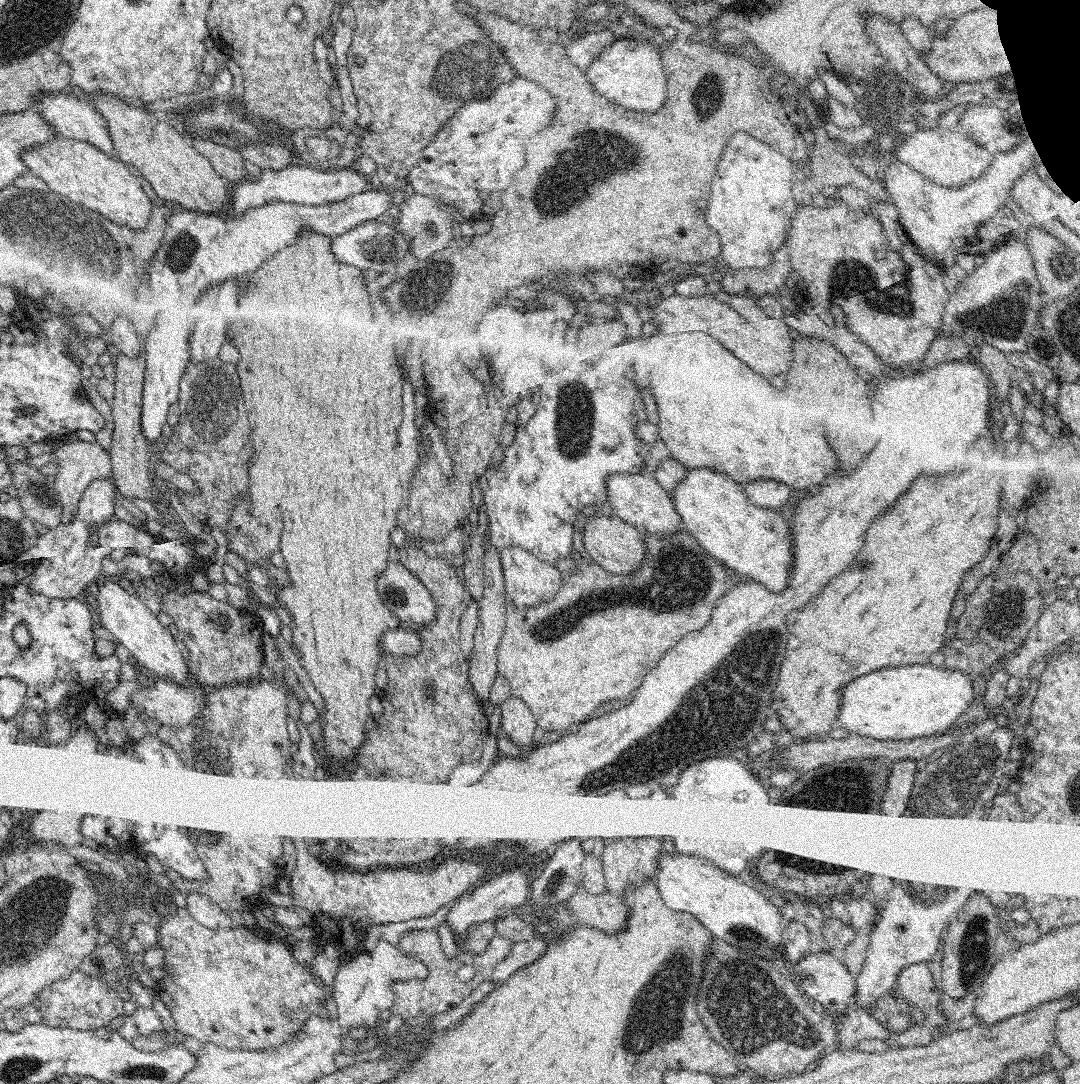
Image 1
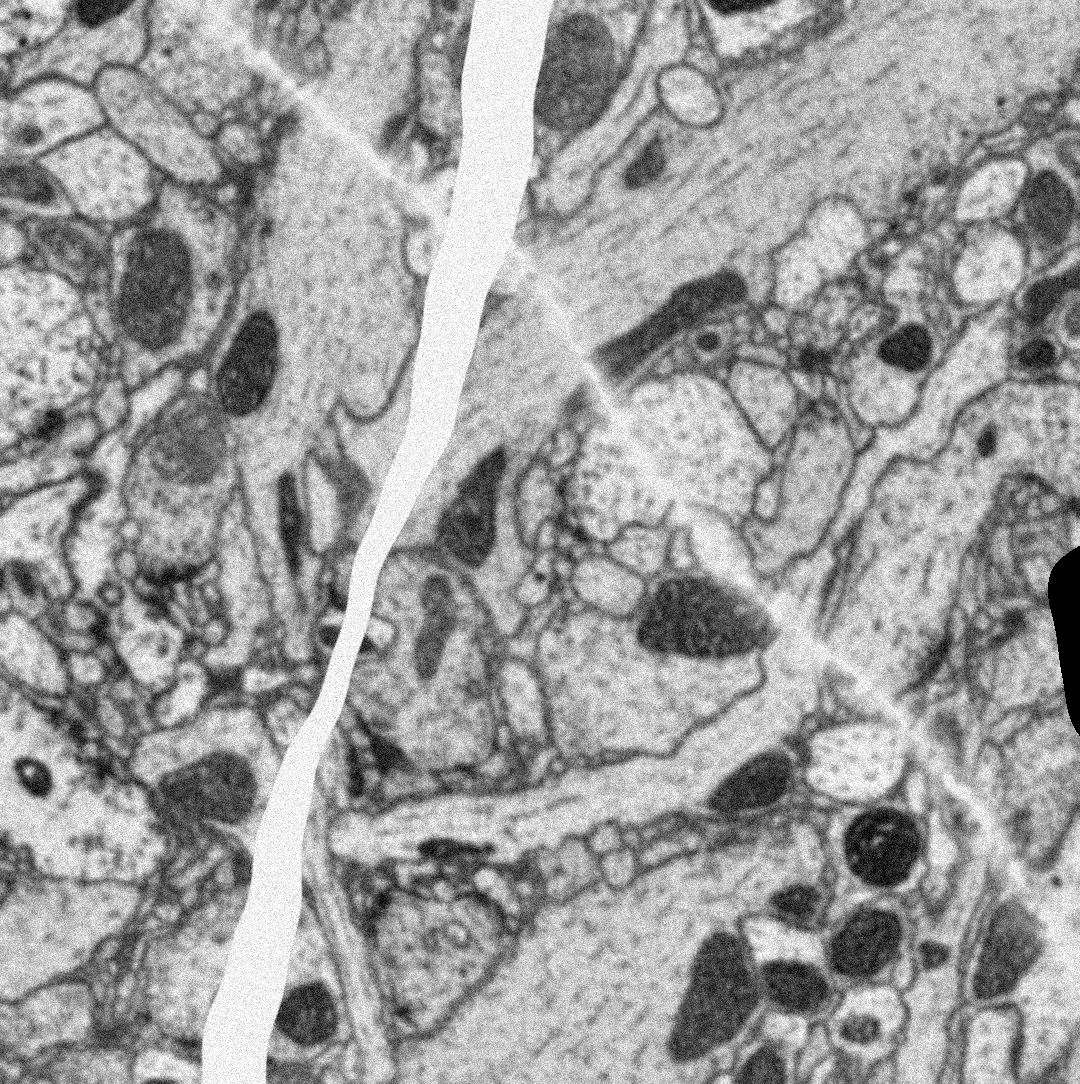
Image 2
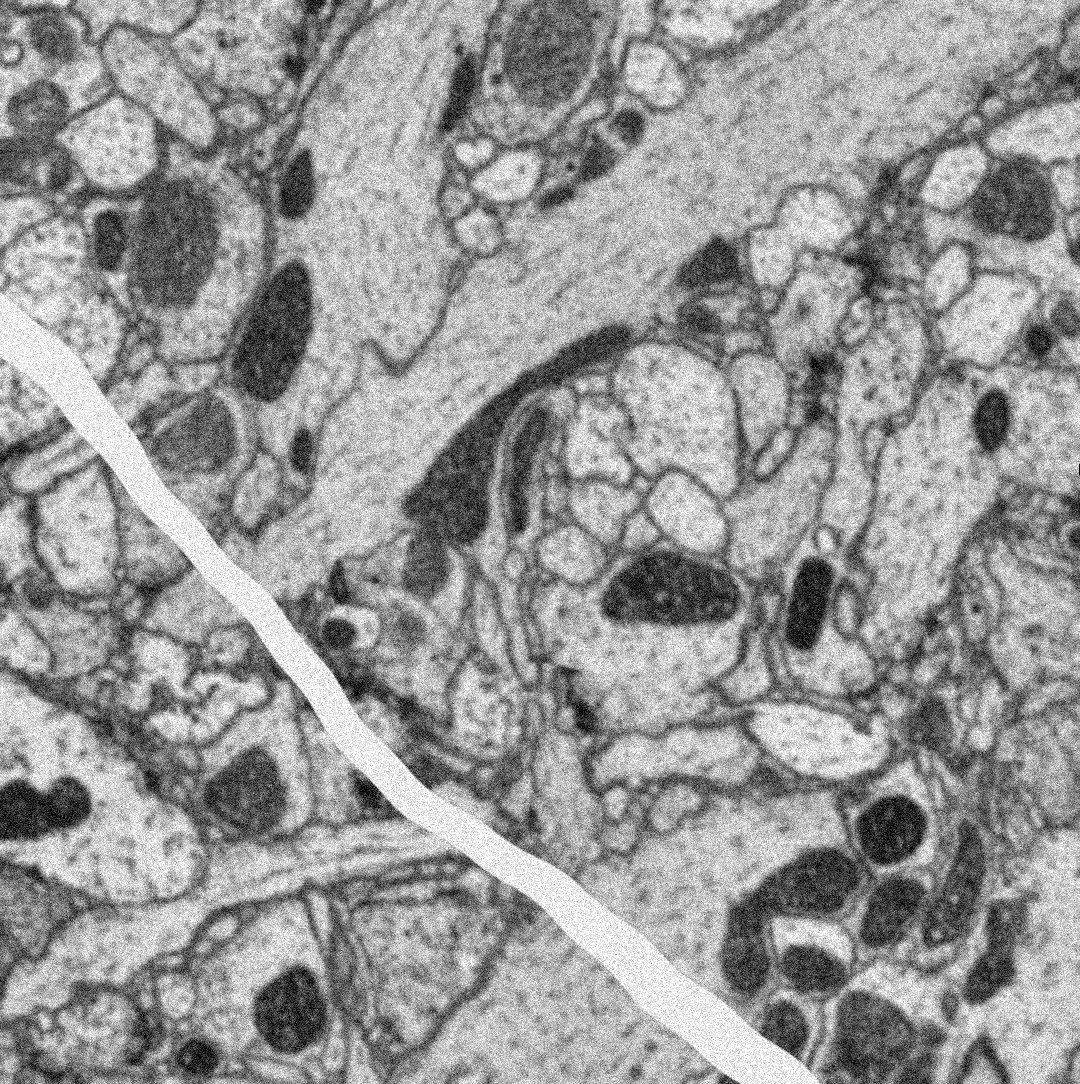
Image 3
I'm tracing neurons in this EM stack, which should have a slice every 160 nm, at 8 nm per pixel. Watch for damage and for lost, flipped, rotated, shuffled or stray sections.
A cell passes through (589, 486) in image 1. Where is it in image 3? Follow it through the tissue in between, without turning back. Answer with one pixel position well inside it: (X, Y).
(596, 436)

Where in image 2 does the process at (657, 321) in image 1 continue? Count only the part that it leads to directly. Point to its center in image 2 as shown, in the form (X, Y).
(766, 395)

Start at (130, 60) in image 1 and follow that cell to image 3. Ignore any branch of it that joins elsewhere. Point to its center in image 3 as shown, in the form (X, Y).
(246, 36)

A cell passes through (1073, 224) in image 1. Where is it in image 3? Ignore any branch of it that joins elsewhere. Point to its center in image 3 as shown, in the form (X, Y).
(1065, 178)

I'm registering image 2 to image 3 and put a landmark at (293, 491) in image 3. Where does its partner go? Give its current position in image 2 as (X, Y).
(283, 510)

